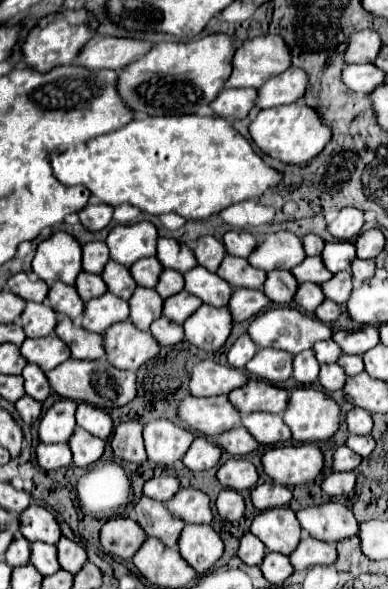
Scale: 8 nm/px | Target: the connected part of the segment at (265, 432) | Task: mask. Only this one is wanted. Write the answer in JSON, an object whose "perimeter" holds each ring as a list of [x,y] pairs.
{"perimeter":[[[250,413],[248,417],[242,419],[242,425],[256,437],[258,443],[262,445],[276,445],[284,443],[292,437],[292,431],[288,425],[284,425],[282,415],[272,415],[272,413]]]}

